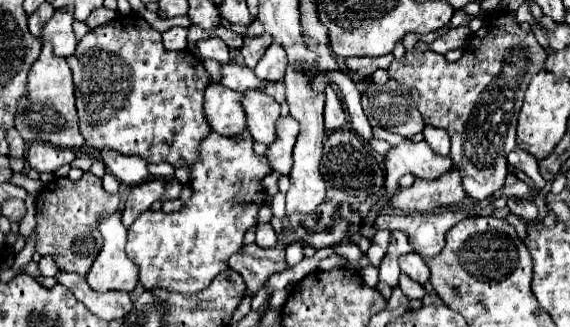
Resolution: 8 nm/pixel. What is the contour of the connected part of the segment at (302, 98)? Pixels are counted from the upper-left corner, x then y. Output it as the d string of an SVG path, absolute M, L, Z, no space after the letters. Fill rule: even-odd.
M288 67L284 83L286 83L286 103L290 105L290 115L300 123L300 135L294 147L294 167L290 171L290 189L286 193L286 217L290 217L292 213L302 213L302 215L312 215L320 203L324 203L326 197L326 183L320 175L320 155L322 155L322 141L326 135L324 129L324 95L322 93L314 93L308 87L310 77L300 75L298 71L292 71L292 67Z

